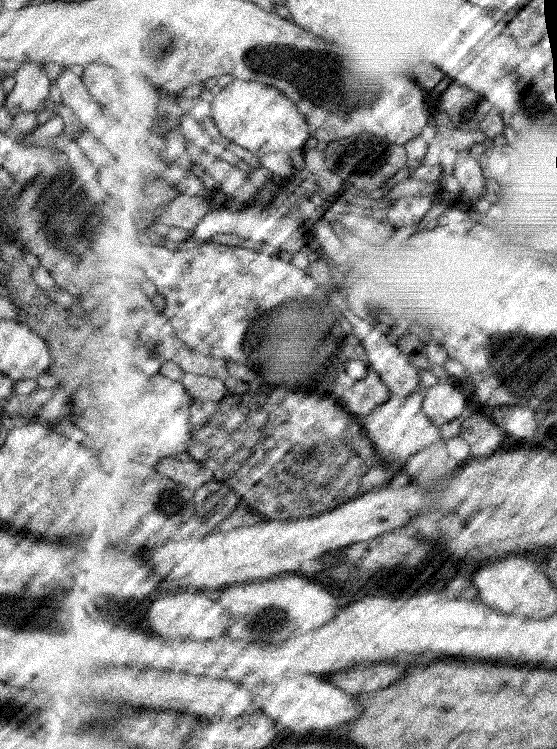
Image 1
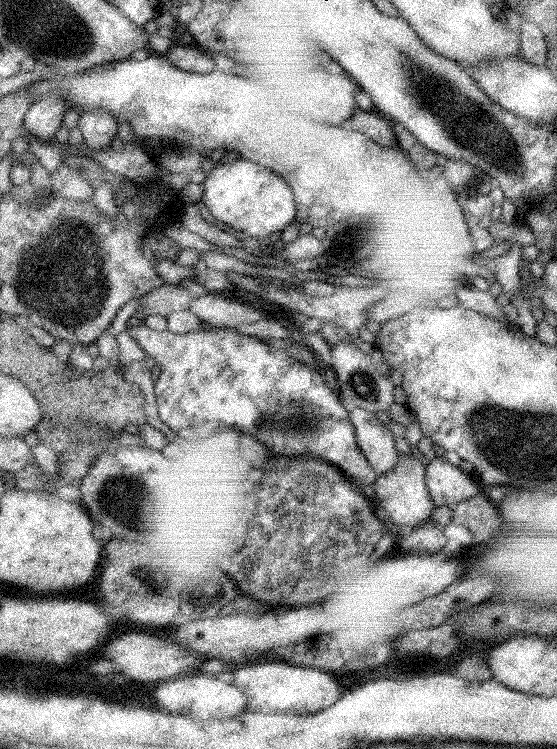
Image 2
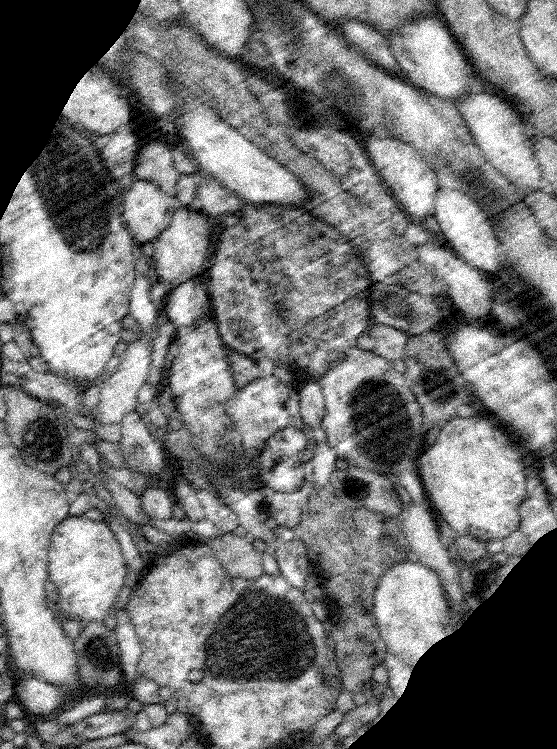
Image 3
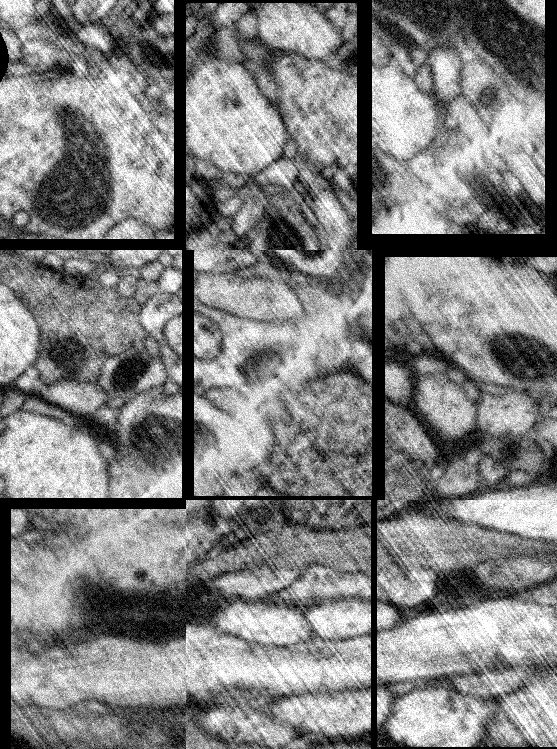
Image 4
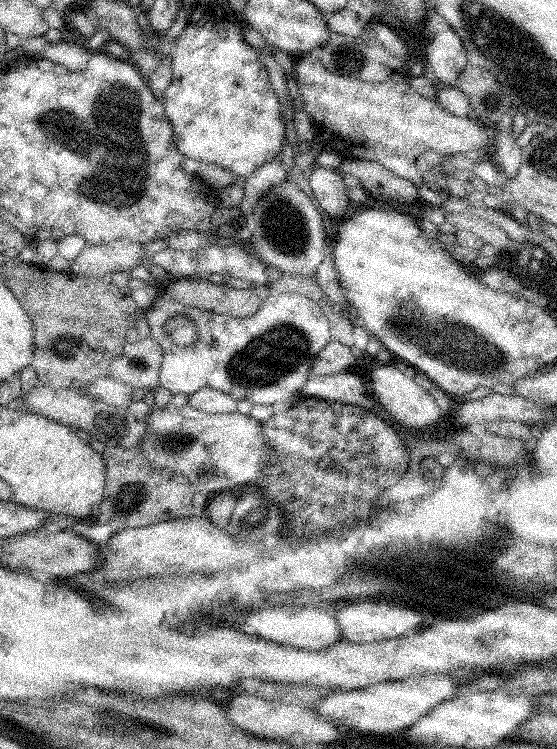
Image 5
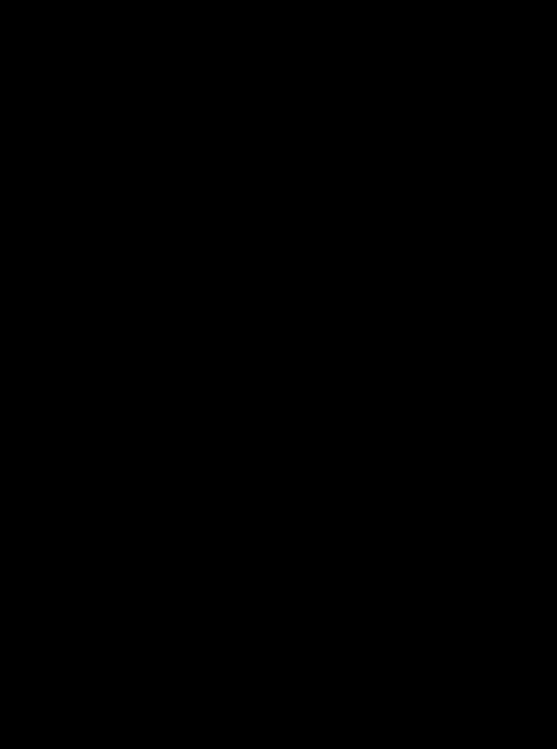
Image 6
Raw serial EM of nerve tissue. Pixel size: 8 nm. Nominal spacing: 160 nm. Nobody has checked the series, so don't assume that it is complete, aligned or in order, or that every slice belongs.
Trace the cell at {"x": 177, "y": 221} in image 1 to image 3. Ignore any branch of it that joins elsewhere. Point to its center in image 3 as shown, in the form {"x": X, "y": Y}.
{"x": 237, "y": 555}

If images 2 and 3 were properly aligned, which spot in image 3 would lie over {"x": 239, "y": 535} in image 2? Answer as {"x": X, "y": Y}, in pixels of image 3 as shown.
{"x": 336, "y": 329}

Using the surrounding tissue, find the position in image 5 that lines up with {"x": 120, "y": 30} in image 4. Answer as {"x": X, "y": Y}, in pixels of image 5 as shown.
{"x": 127, "y": 39}

